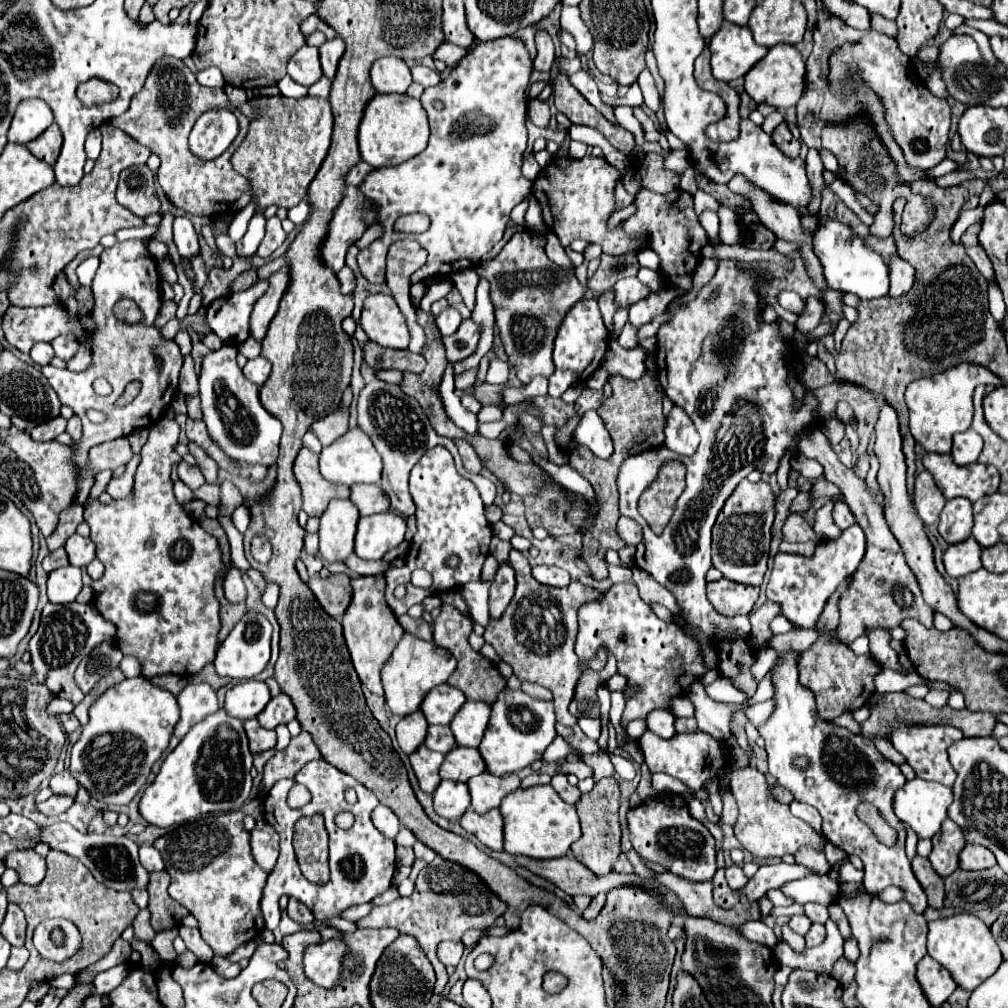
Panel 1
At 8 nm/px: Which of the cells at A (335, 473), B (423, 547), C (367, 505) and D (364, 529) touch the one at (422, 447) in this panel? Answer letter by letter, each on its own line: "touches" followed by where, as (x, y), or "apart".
A: touches (370, 440)
B: touches (456, 470)
C: touches (385, 495)
D: touches (398, 512)

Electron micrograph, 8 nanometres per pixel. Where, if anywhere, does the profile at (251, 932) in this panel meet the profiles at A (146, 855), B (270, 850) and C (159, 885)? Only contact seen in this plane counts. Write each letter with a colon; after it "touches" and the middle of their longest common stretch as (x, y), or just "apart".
A: touches (161, 855)
B: touches (253, 856)
C: touches (173, 898)

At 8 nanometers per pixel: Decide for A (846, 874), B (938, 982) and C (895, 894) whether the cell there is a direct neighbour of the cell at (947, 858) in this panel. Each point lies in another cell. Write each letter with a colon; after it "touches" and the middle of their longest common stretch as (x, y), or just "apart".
A: apart
B: apart
C: apart

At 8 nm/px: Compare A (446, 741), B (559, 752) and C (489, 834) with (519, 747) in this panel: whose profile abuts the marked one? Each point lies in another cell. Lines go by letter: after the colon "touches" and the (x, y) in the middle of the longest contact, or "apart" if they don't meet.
A: apart
B: touches (548, 746)
C: apart

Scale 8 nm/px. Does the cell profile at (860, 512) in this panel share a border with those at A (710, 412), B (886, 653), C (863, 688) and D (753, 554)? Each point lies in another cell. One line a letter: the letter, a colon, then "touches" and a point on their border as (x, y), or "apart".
A: touches (802, 431)
B: touches (877, 628)
C: touches (839, 640)
D: apart

